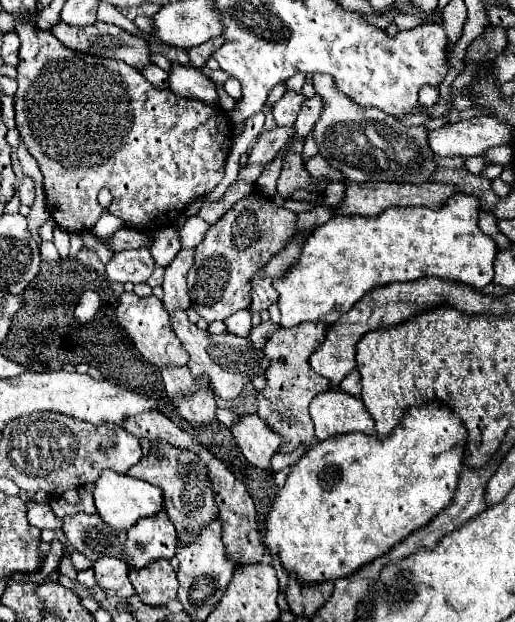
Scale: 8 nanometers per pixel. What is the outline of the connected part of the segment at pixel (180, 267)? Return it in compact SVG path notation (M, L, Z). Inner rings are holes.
M180 250L178 256L172 260L172 264L166 268L164 282L162 282L162 288L164 288L162 302L170 314L174 314L178 310L182 310L182 312L190 310L186 276L192 266L192 254L194 254L194 250Z

